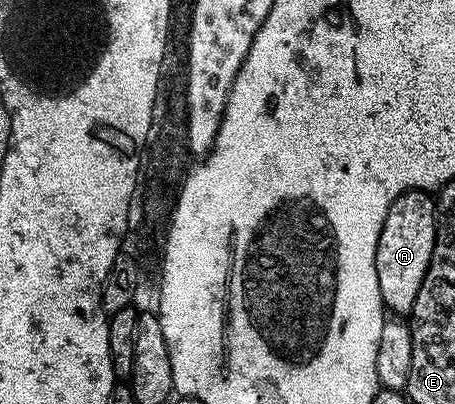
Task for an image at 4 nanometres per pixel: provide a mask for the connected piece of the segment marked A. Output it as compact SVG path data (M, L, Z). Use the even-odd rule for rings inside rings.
M404 192L391 206L379 234L379 246L375 250L375 270L379 274L379 294L386 309L393 314L412 313L419 286L429 269L431 254L437 237L437 206L434 197L427 192Z

